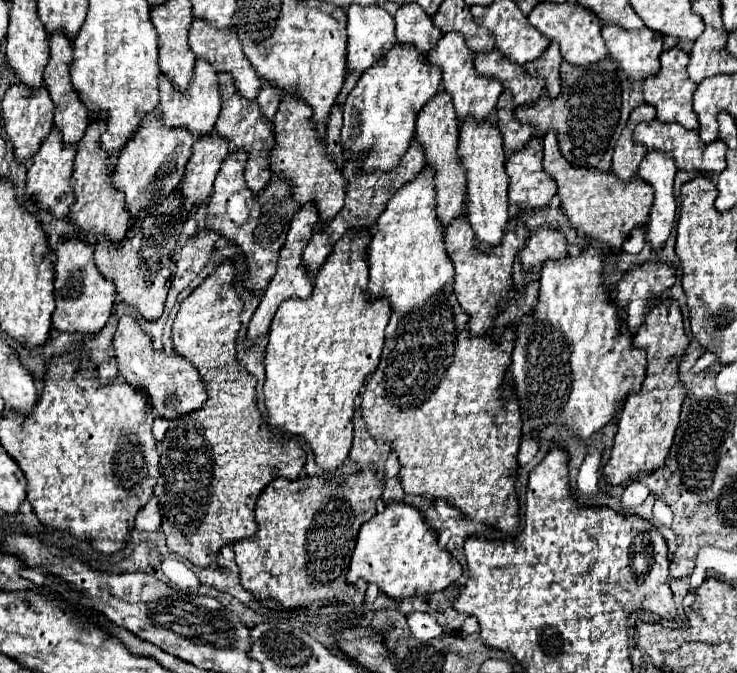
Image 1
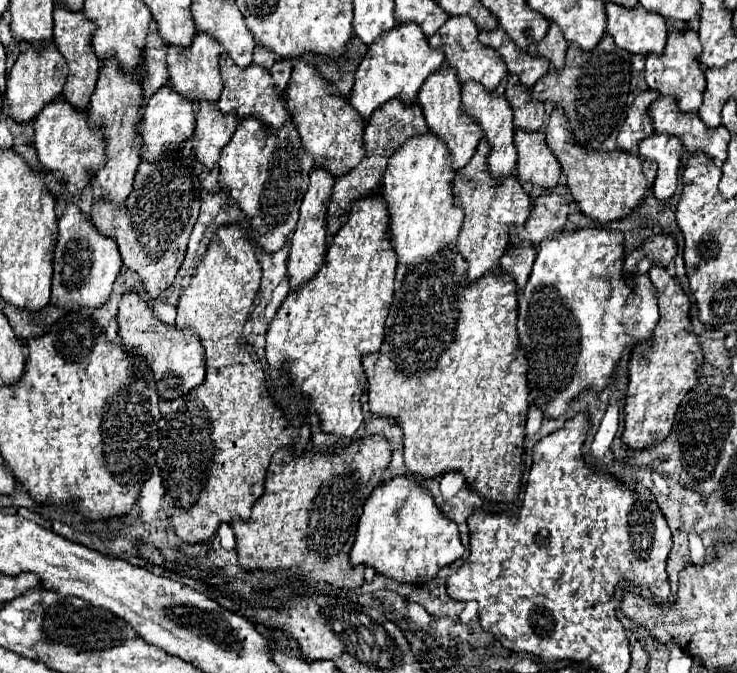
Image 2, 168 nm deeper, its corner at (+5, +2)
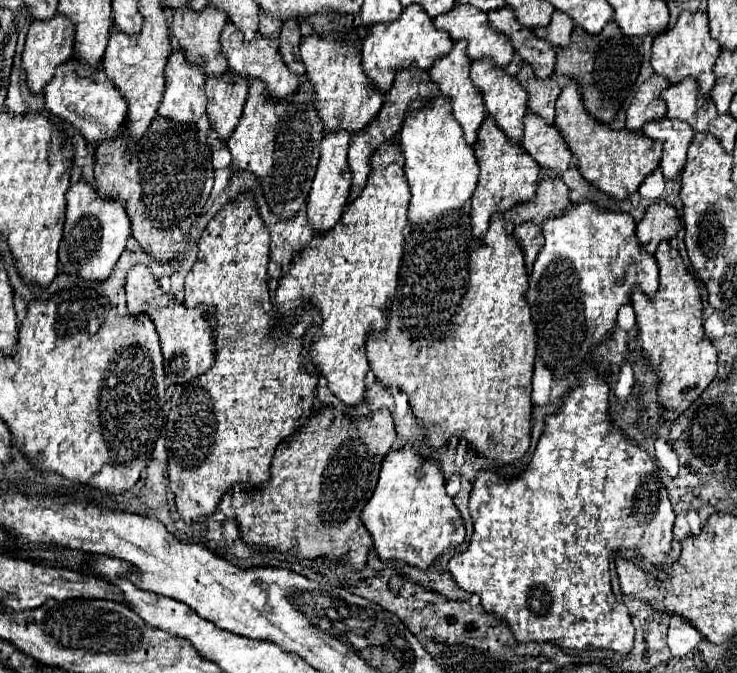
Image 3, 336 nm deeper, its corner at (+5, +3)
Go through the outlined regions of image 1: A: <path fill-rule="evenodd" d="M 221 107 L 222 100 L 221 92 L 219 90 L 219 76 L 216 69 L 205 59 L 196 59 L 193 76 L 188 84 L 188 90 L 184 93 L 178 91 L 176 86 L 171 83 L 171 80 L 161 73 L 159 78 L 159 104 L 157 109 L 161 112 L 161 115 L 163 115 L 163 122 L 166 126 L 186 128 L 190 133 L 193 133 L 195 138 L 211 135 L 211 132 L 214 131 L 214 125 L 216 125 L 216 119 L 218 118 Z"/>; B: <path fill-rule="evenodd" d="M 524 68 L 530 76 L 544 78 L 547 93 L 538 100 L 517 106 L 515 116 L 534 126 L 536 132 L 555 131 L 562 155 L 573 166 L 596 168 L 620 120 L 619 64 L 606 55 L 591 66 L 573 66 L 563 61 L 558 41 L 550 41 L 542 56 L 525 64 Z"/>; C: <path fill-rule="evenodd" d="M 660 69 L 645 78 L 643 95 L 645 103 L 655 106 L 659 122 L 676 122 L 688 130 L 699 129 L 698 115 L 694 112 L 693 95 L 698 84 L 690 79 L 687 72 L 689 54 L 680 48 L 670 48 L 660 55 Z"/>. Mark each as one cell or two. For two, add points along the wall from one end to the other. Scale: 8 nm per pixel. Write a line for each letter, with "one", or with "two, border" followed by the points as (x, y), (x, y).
A: one
B: two, border (563, 61), (559, 67), (560, 90), (555, 96), (546, 95)
C: one

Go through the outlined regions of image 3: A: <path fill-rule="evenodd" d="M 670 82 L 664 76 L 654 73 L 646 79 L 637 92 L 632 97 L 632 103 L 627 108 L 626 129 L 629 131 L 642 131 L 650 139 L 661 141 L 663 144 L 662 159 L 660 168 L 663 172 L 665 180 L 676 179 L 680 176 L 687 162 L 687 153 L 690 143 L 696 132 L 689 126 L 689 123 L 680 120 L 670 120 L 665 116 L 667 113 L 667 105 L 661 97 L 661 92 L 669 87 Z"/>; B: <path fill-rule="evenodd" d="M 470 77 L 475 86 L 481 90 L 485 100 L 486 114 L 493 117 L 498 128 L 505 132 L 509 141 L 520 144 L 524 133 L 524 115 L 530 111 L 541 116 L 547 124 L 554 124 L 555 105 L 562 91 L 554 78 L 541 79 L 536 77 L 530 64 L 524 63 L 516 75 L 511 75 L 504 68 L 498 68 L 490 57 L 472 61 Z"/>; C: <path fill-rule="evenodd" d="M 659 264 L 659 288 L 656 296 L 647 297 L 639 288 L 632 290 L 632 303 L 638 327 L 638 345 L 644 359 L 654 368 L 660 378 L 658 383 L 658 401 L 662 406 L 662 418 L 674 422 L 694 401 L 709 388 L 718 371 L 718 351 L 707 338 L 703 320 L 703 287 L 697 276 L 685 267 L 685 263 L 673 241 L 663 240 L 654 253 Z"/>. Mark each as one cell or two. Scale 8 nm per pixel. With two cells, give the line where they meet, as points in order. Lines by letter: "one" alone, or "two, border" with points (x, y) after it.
A: two, border (666, 116), (650, 120), (641, 128), (642, 130)
B: two, border (516, 75), (515, 77), (528, 96), (527, 108), (529, 110)
C: one

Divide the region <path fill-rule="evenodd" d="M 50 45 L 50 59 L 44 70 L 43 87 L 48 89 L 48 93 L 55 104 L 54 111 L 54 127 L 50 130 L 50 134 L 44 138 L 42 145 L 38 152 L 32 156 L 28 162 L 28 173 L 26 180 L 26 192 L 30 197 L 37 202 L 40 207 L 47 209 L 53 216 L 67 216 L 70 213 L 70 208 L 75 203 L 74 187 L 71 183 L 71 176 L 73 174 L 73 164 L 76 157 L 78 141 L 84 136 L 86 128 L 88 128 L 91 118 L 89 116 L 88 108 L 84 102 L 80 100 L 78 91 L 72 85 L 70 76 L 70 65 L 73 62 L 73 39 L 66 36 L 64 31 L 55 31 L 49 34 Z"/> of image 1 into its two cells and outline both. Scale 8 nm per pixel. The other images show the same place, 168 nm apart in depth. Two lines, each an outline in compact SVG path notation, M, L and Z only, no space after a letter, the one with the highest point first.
M55 31L49 34L50 59L44 70L43 87L48 89L48 93L55 104L54 126L62 131L62 136L66 144L75 145L86 132L91 118L88 108L80 100L78 91L72 85L70 76L70 65L73 62L73 39L66 36L64 31Z
M54 126L44 138L38 152L28 162L26 192L40 207L47 209L53 216L67 216L75 203L74 187L71 183L76 145L64 142L62 131Z

